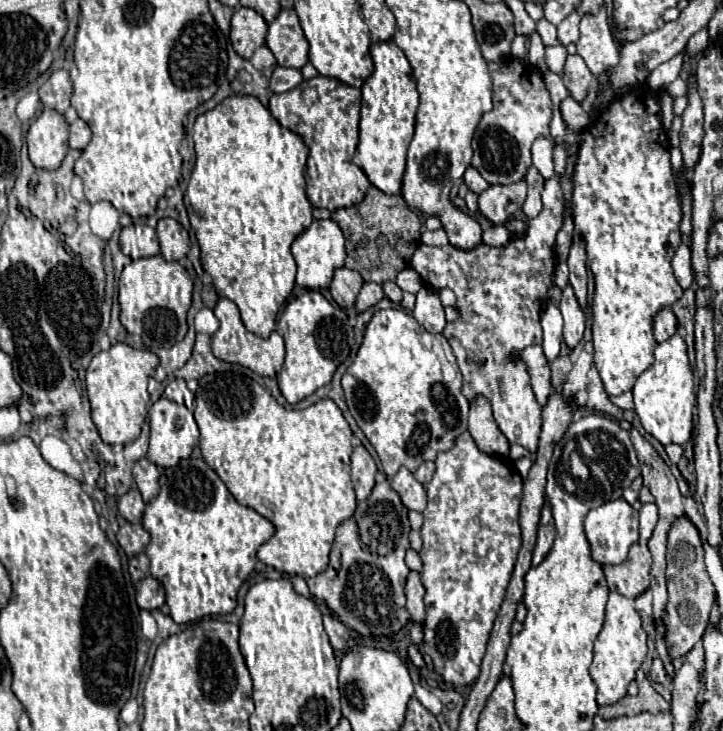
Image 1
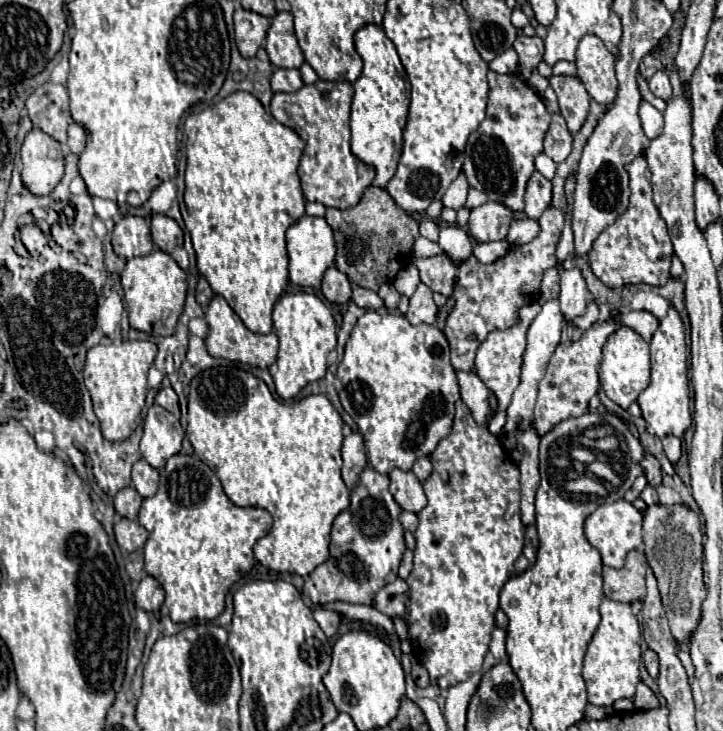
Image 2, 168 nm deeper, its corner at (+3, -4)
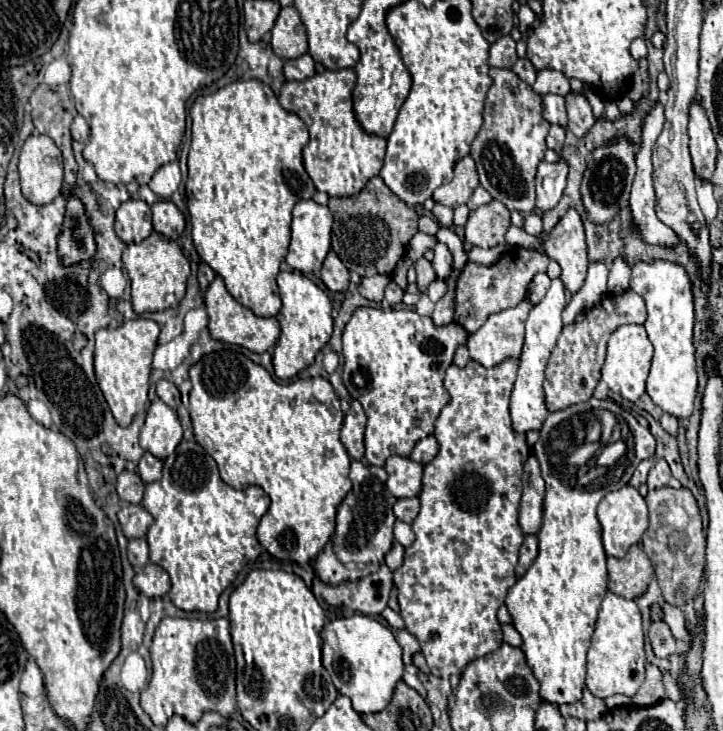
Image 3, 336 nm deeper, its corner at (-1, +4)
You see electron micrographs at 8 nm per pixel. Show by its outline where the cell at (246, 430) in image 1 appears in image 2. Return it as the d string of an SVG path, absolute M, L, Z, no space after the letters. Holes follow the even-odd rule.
M218 366L218 368L210 368L208 372L200 372L200 376L194 376L190 382L190 396L188 396L188 426L186 426L186 436L194 446L196 456L218 476L218 480L222 482L222 488L226 492L226 496L236 504L236 506L256 506L256 508L264 508L272 514L274 518L274 526L272 532L268 536L264 536L260 542L256 542L254 546L254 556L256 560L274 570L274 572L290 572L290 574L300 574L300 576L308 576L316 566L320 566L322 562L326 562L330 558L330 528L334 518L344 512L350 506L350 490L346 488L346 484L342 482L340 476L340 468L342 468L342 418L340 414L334 410L334 406L330 404L330 400L324 394L312 394L308 398L302 398L298 402L278 402L272 392L268 392L268 386L258 380L254 374L246 372L246 370L238 370L236 366Z

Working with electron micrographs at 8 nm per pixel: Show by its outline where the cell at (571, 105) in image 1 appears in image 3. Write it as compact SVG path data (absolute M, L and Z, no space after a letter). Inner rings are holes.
M550 126L550 132L548 132L548 136L546 136L546 146L552 148L552 150L556 150L556 152L560 154L560 152L562 152L562 146L564 146L564 134L566 134L564 128L560 128L560 126Z

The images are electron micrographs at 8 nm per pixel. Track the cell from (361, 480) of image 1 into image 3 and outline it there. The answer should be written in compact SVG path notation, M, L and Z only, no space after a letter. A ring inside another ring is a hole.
M352 400L342 422L340 440L354 460L364 458L364 428L366 428L366 414L362 410L362 404L358 400Z

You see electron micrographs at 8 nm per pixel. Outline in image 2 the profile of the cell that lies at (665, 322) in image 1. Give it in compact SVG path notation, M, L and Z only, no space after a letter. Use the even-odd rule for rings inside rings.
M644 310L626 312L626 314L612 318L610 322L608 320L602 322L596 328L588 328L586 334L578 342L558 344L556 352L550 358L548 370L546 370L544 378L540 380L540 392L538 392L538 402L536 402L536 410L534 410L534 426L536 426L536 432L540 438L546 432L550 432L556 424L560 424L562 420L572 418L572 416L582 416L584 412L588 412L588 402L598 392L598 386L600 386L598 384L598 366L600 366L602 346L604 346L606 338L622 324L634 328L646 342L650 342L660 322L656 316L652 316L650 312L644 312Z

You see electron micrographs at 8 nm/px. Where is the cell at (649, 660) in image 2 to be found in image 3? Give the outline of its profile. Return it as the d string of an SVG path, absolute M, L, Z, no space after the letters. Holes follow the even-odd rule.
M654 620L650 630L648 630L648 638L650 638L650 644L654 648L654 654L658 658L666 658L670 654L676 652L678 644L676 644L676 638L672 636L668 624L664 620Z

